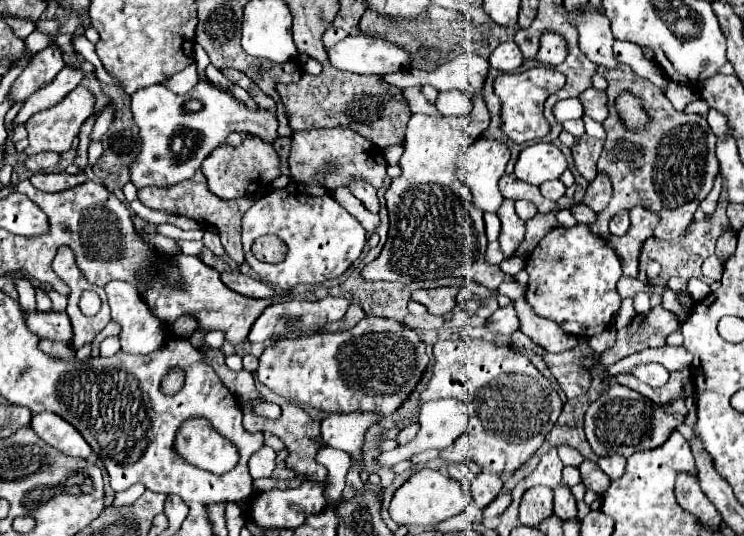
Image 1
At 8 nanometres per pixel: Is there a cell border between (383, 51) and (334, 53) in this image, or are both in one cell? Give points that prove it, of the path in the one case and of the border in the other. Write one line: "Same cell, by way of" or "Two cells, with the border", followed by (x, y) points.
Same cell, by way of (358, 51)

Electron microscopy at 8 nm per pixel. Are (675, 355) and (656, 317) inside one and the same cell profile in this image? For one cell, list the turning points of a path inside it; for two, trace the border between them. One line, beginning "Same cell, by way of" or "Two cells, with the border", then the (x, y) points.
Two cells, with the border (604, 369), (613, 366), (613, 364), (627, 356), (649, 348), (662, 348), (666, 345)

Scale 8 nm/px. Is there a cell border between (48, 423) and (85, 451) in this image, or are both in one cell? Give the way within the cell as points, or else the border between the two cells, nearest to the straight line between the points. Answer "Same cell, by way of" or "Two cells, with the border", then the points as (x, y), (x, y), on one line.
Same cell, by way of (70, 430)

